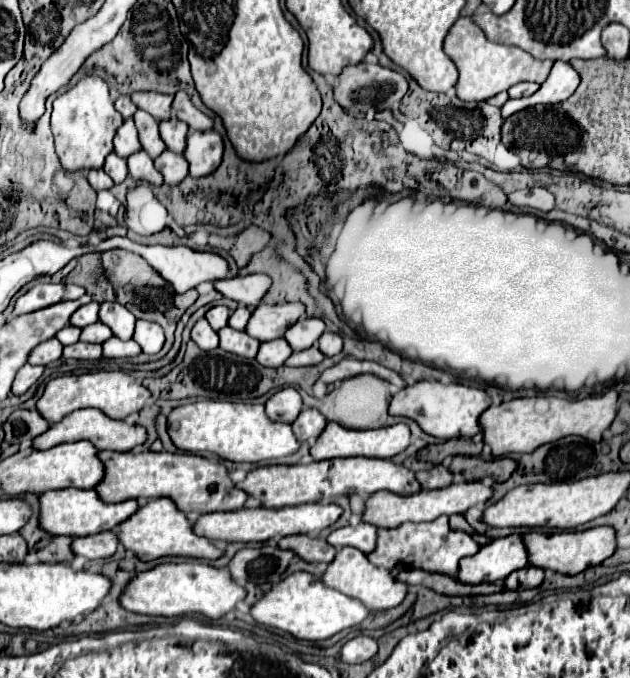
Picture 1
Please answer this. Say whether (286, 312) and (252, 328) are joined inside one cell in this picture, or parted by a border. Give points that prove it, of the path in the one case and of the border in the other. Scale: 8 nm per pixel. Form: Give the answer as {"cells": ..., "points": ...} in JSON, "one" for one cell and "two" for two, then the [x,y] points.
{"cells":"one","points":[[269,325]]}

